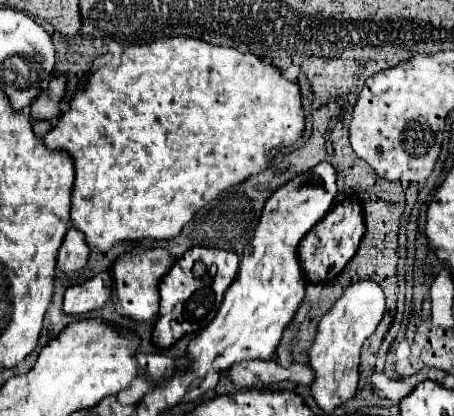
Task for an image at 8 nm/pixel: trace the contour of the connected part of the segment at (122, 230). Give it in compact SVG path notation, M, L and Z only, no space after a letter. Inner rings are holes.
M169 38L169 40L157 40L143 46L127 46L121 54L107 54L101 56L103 66L97 68L85 82L81 90L71 98L69 110L59 116L57 126L45 134L45 146L55 152L67 152L75 166L75 186L73 186L73 198L71 198L71 226L81 230L85 234L85 242L89 248L97 248L101 252L109 250L117 242L123 240L141 240L141 238L155 238L155 240L169 240L179 234L179 230L191 220L191 216L209 204L221 190L235 186L247 176L261 172L271 162L271 156L275 150L279 150L283 144L293 144L303 134L303 108L299 98L299 86L295 82L289 82L281 78L275 66L259 60L253 54L243 54L235 48L225 46L211 46L207 42L199 42L197 38Z

